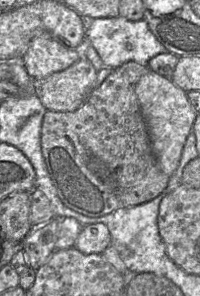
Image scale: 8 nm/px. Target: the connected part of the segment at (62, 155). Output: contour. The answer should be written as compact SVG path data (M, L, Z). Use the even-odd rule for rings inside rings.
M128 61L113 69L75 111L45 112L40 135L42 155L57 196L71 210L88 217L102 217L118 209L146 203L166 189L170 177L162 171L153 154L136 96L136 85L148 70L148 64Z

